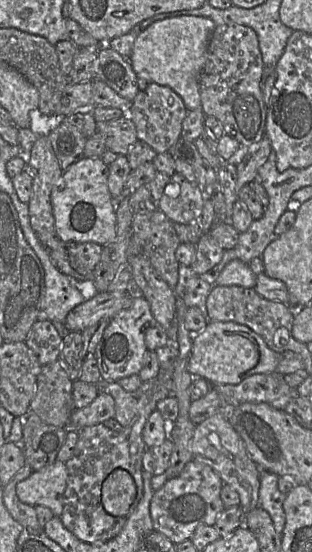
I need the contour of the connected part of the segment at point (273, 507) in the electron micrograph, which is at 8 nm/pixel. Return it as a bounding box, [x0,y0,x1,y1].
[258,468,287,536]

